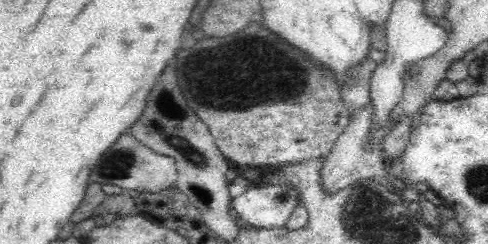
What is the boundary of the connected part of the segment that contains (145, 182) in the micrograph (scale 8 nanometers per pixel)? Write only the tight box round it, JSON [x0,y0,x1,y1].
[89,132,177,193]

